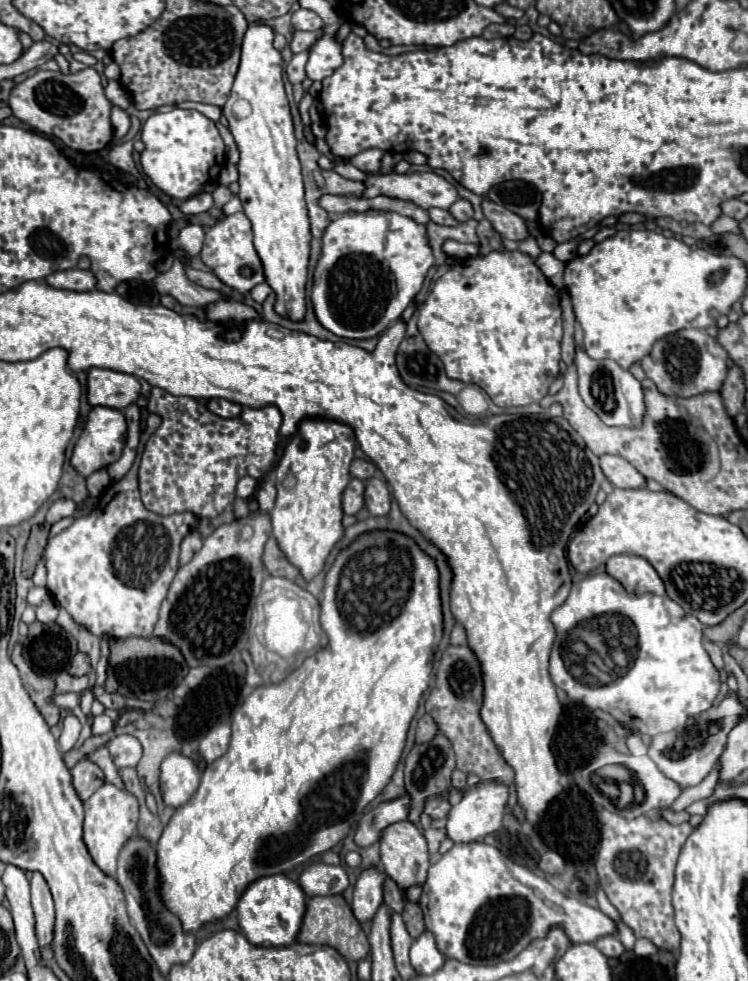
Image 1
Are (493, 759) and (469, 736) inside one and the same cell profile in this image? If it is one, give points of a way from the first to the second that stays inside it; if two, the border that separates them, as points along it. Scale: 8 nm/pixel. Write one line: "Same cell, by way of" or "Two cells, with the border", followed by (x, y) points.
Same cell, by way of (486, 742)

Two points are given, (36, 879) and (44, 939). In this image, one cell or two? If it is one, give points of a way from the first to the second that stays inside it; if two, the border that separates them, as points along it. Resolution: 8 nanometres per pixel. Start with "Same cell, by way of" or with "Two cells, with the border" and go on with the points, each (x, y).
Same cell, by way of (40, 909)

